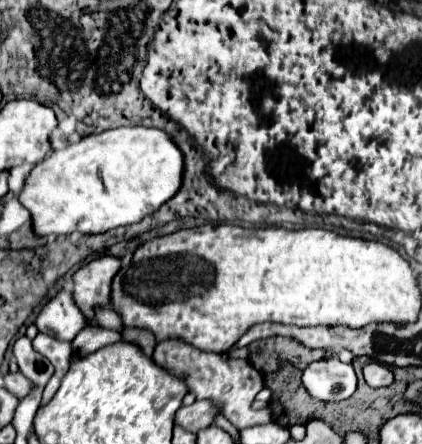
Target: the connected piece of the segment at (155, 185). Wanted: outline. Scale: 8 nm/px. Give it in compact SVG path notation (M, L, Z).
M122 126L114 130L104 130L100 134L84 136L80 142L46 156L28 174L18 200L30 212L32 232L38 238L50 234L68 236L76 230L82 234L104 234L120 226L136 224L144 216L156 212L178 192L180 182L182 152L174 146L166 132L144 126Z

